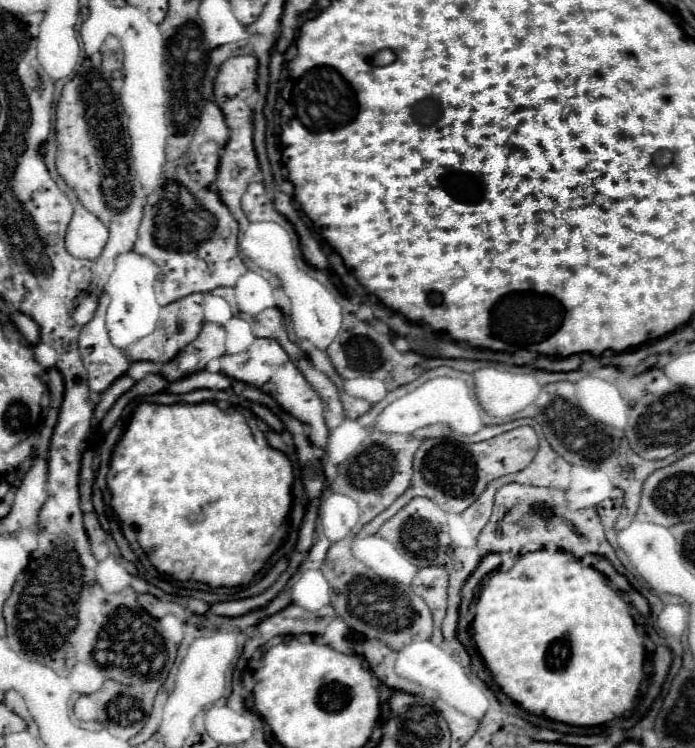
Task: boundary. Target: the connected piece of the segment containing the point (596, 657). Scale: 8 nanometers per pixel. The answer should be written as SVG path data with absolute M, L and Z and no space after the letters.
M540 549L540 551L534 551L534 553L522 555L510 571L494 571L488 579L488 587L482 587L482 591L480 591L480 599L478 599L478 605L476 605L476 617L472 621L472 629L474 629L474 641L478 645L478 651L484 659L484 663L488 665L488 669L492 671L494 681L502 687L502 691L512 701L522 705L526 711L536 713L536 715L544 715L544 717L560 721L560 723L578 725L578 727L596 727L596 725L610 723L616 717L622 717L626 711L630 711L634 707L634 699L638 697L640 685L646 679L646 673L644 673L644 643L642 643L642 635L636 631L636 625L634 625L634 619L630 615L628 603L618 595L616 589L612 589L612 585L608 583L608 579L600 571L596 571L594 567L582 565L580 561L572 559L572 555L568 555L564 551Z

